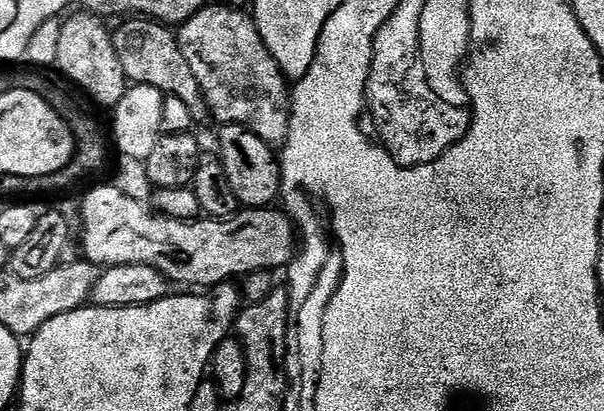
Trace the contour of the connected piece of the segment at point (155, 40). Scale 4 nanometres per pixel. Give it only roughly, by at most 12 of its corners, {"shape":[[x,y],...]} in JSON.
{"shape":[[128,17],[112,40],[129,84],[178,97],[193,120],[209,105],[177,32]]}

